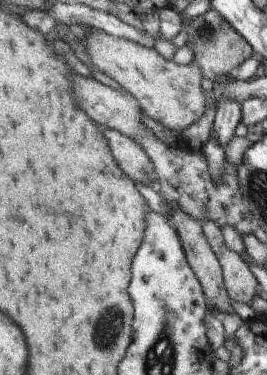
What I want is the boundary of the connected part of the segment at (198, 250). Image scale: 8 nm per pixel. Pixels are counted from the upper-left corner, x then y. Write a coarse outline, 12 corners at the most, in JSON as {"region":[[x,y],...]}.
{"region":[[167,201],[188,264],[208,304],[234,312],[203,223]]}

